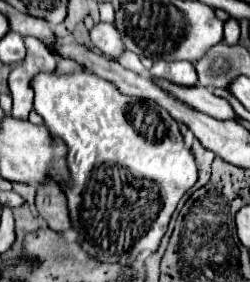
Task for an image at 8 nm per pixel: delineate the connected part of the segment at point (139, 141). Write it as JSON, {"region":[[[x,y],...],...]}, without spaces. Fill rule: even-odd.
{"region":[[[50,71],[50,73],[38,73],[34,79],[32,79],[32,91],[34,91],[34,111],[38,115],[44,117],[46,121],[46,127],[50,129],[50,133],[54,137],[60,137],[70,153],[66,157],[68,161],[68,169],[70,169],[70,181],[72,185],[64,185],[62,191],[66,193],[68,197],[68,209],[70,209],[70,219],[72,219],[72,227],[74,231],[78,231],[78,237],[80,237],[80,245],[96,259],[100,261],[108,261],[108,263],[116,263],[116,261],[122,261],[126,257],[136,257],[136,255],[142,255],[142,253],[154,253],[160,245],[160,239],[164,237],[166,229],[168,229],[168,223],[170,223],[170,217],[178,205],[178,201],[182,199],[182,195],[198,181],[198,169],[196,169],[196,163],[194,163],[194,155],[192,151],[184,145],[184,139],[180,135],[180,129],[178,129],[178,123],[168,115],[166,109],[162,109],[160,105],[156,105],[154,101],[150,99],[138,99],[138,97],[128,97],[128,95],[122,95],[114,85],[110,85],[108,81],[102,81],[100,77],[96,75],[90,75],[90,71],[86,73],[66,73],[66,75],[60,75],[56,71]],[[116,167],[122,167],[122,169],[128,169],[132,173],[134,179],[138,181],[152,181],[152,183],[128,183],[128,177],[116,177]]]}

